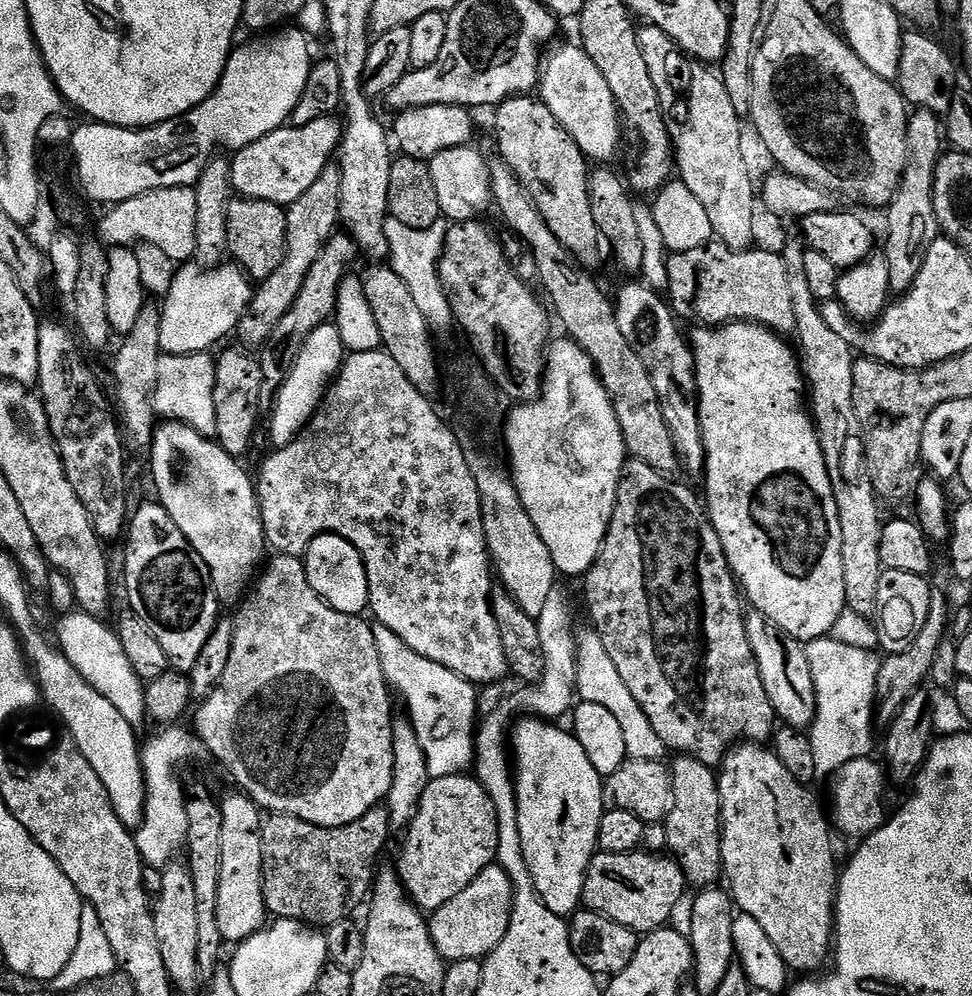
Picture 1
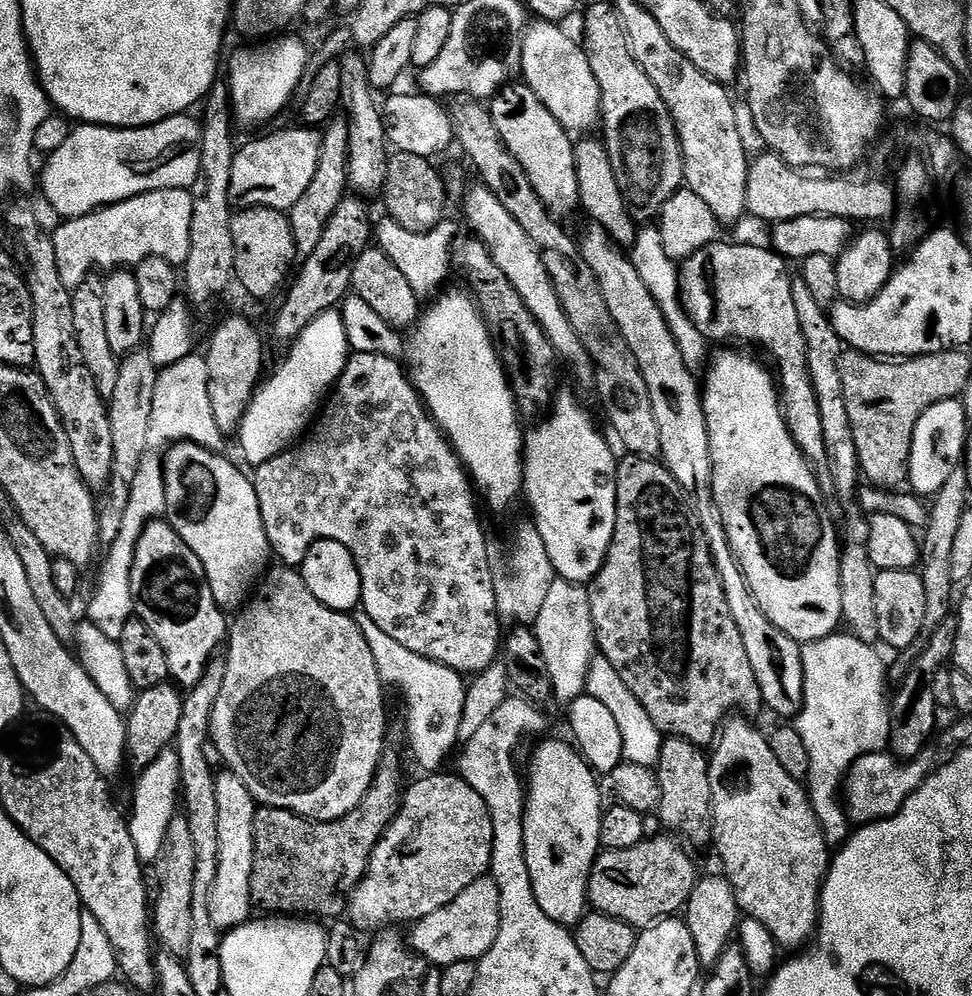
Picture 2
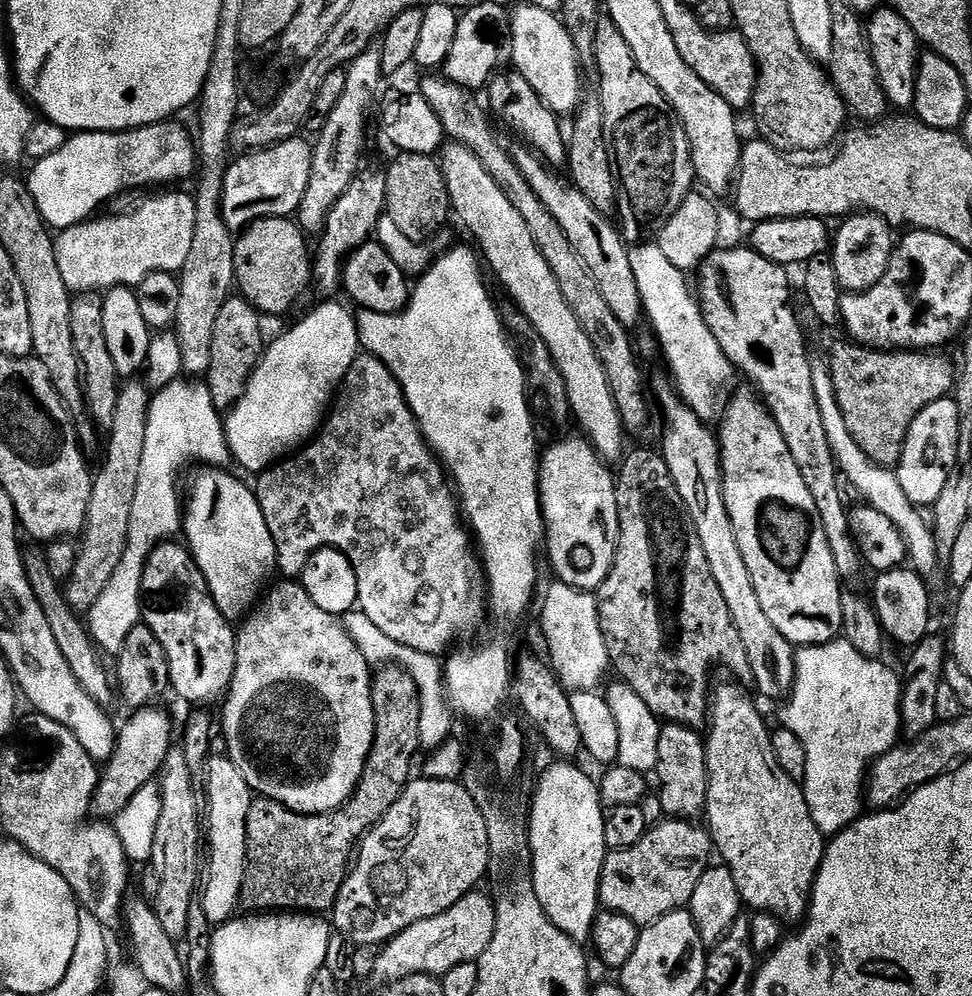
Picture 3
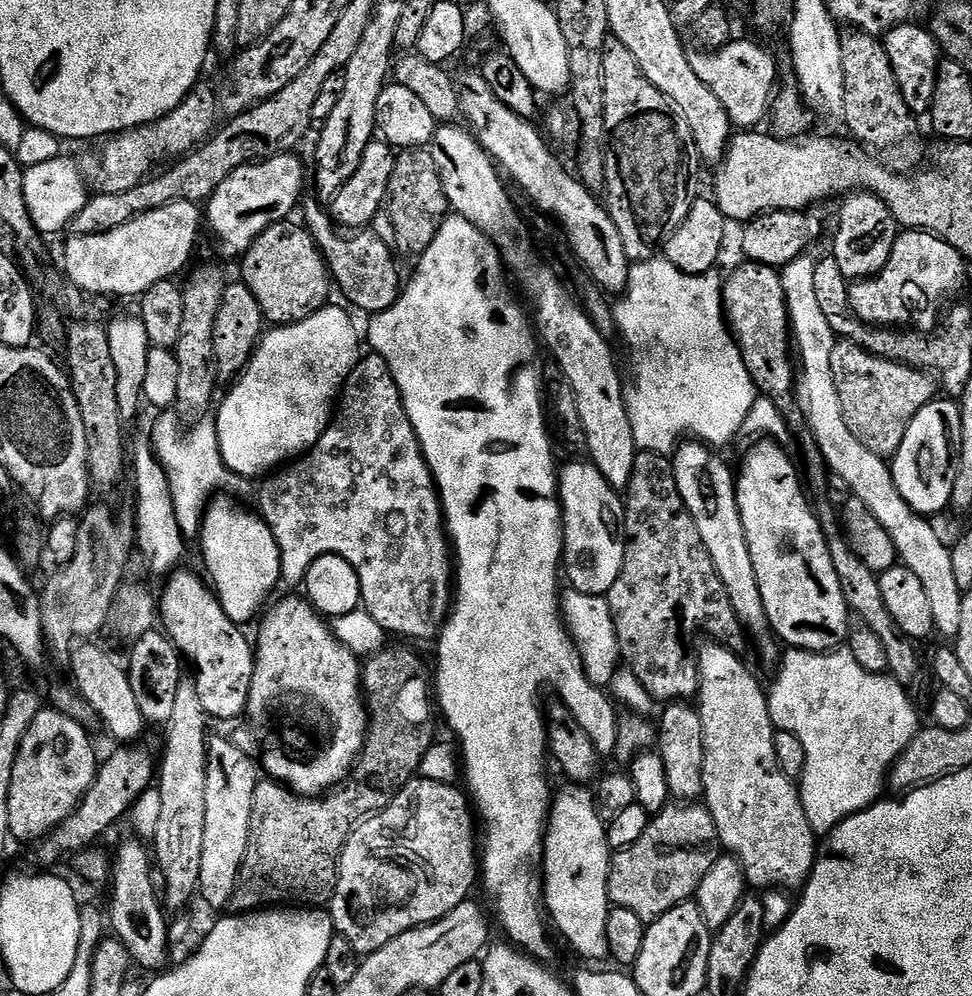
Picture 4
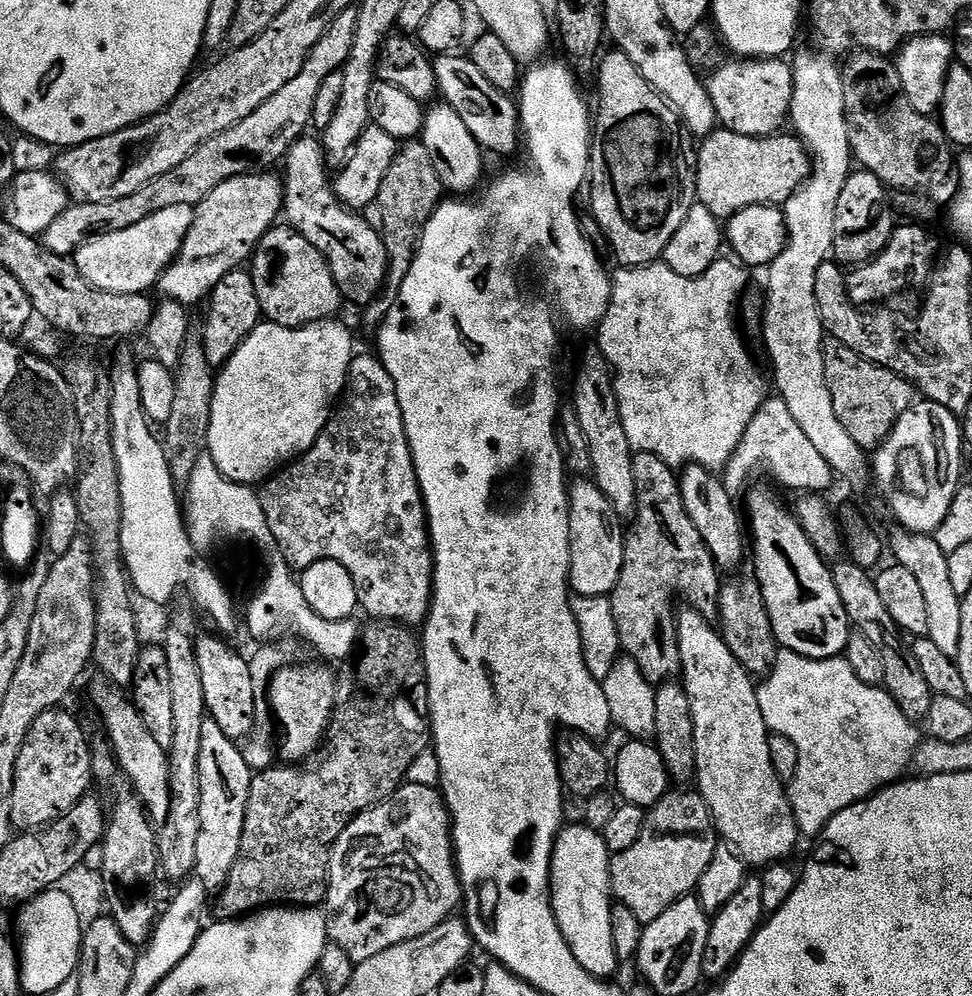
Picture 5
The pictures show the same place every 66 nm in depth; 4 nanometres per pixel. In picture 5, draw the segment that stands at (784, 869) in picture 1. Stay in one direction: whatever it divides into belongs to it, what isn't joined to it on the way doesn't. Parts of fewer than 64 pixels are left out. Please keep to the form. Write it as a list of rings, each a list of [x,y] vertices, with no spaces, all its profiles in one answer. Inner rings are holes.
[[[691,606],[685,609],[684,613],[681,611],[676,617],[676,633],[682,683],[690,698],[690,713],[694,720],[694,780],[700,783],[700,797],[710,810],[717,833],[735,847],[745,864],[763,870],[787,861],[787,856],[795,850],[796,843],[801,843],[802,837],[796,825],[794,810],[788,801],[785,781],[777,778],[774,762],[770,762],[770,733],[762,718],[762,706],[758,706],[758,684],[752,673],[742,666],[742,662],[734,658],[730,646],[714,627],[713,621]]]

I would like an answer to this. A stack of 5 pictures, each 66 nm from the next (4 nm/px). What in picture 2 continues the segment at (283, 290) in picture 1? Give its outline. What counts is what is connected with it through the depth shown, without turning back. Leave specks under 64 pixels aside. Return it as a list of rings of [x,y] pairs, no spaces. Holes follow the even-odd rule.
[[[336,118],[323,129],[320,137],[320,153],[318,154],[318,170],[314,170],[314,178],[310,186],[298,202],[290,209],[290,219],[294,230],[297,257],[303,258],[314,254],[318,242],[330,222],[334,218],[334,210],[349,195],[348,167],[350,166],[350,130],[347,119]]]

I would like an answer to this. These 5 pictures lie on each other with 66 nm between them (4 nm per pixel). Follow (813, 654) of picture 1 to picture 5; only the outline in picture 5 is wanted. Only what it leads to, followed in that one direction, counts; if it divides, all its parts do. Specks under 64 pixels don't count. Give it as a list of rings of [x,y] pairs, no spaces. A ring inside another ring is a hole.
[[[777,651],[776,665],[772,667],[767,676],[759,681],[756,693],[758,694],[758,706],[762,706],[762,718],[766,722],[769,733],[790,738],[790,742],[794,742],[794,746],[798,746],[798,770],[794,774],[794,778],[787,781],[786,791],[790,806],[794,810],[794,818],[801,837],[819,837],[821,830],[830,822],[830,818],[834,818],[834,814],[838,814],[842,810],[868,799],[869,796],[882,788],[888,787],[890,784],[897,783],[905,775],[903,772],[912,768],[912,760],[916,756],[916,751],[922,739],[922,732],[920,733],[916,729],[919,727],[913,720],[906,718],[906,714],[902,714],[898,702],[894,702],[894,698],[887,690],[875,684],[862,682],[862,678],[858,678],[858,674],[854,674],[854,670],[850,670],[848,661],[843,658],[815,660],[814,658],[806,658],[797,652]]]

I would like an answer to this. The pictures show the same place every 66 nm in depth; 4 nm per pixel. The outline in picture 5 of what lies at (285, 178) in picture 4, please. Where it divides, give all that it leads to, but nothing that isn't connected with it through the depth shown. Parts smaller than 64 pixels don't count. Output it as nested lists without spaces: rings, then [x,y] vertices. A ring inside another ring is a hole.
[[[271,171],[251,172],[238,178],[230,178],[217,186],[211,194],[206,194],[200,204],[194,208],[194,222],[190,222],[190,234],[186,234],[186,242],[182,242],[182,250],[174,258],[174,262],[160,275],[159,295],[165,300],[173,300],[185,306],[193,306],[207,301],[212,295],[214,286],[226,278],[226,274],[243,269],[251,261],[252,254],[260,245],[260,239],[277,223],[284,207],[284,185],[279,175],[271,176]]]

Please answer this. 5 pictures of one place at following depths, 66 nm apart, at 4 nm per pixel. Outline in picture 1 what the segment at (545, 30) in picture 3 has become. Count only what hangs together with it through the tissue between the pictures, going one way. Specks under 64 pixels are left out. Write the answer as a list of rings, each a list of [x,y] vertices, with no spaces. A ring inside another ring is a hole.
[[[564,46],[543,61],[538,85],[539,99],[558,119],[582,150],[584,156],[598,164],[608,164],[622,144],[622,121],[614,102],[614,94],[598,66],[591,61],[583,47]]]

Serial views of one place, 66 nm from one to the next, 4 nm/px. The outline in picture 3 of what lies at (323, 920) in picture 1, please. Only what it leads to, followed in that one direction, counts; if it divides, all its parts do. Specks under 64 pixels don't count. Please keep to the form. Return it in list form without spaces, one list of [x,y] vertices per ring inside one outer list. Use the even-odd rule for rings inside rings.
[[[384,666],[375,673],[372,697],[376,711],[376,737],[356,792],[338,810],[307,816],[290,810],[276,800],[253,799],[246,818],[246,846],[248,861],[244,867],[244,881],[240,891],[240,908],[248,914],[272,914],[277,910],[295,910],[305,914],[328,914],[336,904],[344,880],[354,863],[354,853],[370,831],[398,802],[404,787],[413,779],[412,763],[422,752],[420,746],[420,691],[414,678],[399,666]]]

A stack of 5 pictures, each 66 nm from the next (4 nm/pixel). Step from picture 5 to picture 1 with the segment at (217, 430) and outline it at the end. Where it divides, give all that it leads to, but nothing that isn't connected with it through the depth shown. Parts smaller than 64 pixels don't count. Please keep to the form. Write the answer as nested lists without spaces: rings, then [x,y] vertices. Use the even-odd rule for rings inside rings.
[[[329,322],[318,326],[318,330],[314,330],[314,334],[310,334],[310,338],[304,349],[300,351],[300,357],[294,362],[286,382],[274,396],[276,405],[272,408],[272,425],[269,426],[268,432],[272,435],[273,445],[276,448],[286,447],[291,440],[295,440],[303,432],[308,421],[320,408],[320,403],[324,401],[324,393],[335,380],[345,359],[346,349],[335,323]]]

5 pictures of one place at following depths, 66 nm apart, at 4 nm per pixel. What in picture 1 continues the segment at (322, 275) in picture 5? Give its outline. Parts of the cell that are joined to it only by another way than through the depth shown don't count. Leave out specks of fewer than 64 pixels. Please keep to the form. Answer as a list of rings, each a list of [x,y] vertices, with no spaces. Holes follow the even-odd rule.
[[[233,198],[228,201],[226,230],[228,252],[245,276],[262,282],[282,266],[286,254],[286,211],[281,205],[265,200]]]

